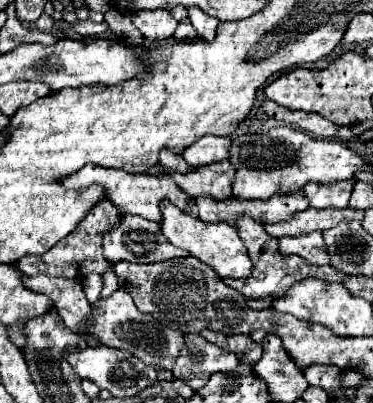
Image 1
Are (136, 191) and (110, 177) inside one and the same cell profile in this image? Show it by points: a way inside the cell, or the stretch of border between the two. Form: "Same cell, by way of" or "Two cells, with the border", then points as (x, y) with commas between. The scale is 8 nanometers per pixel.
Same cell, by way of (130, 194), (123, 183)

